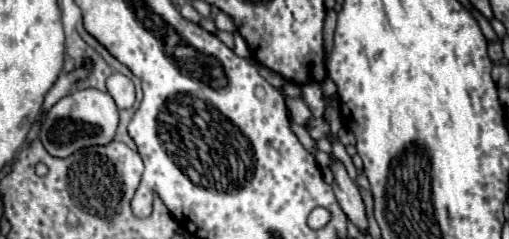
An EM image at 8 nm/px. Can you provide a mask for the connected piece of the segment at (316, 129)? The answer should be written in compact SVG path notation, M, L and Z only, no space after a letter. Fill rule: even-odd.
M314 118L314 120L310 120L308 132L310 132L310 136L312 136L314 140L324 138L324 136L330 132L330 124L328 124L324 118Z

